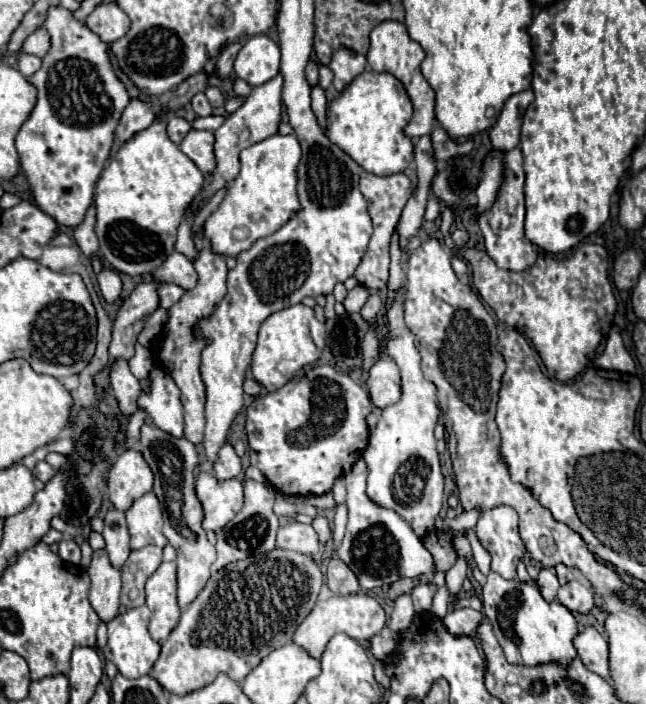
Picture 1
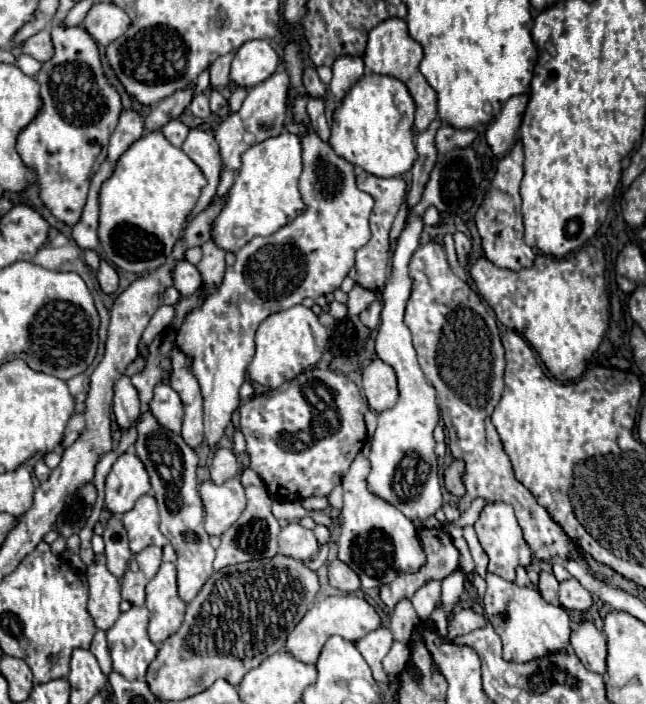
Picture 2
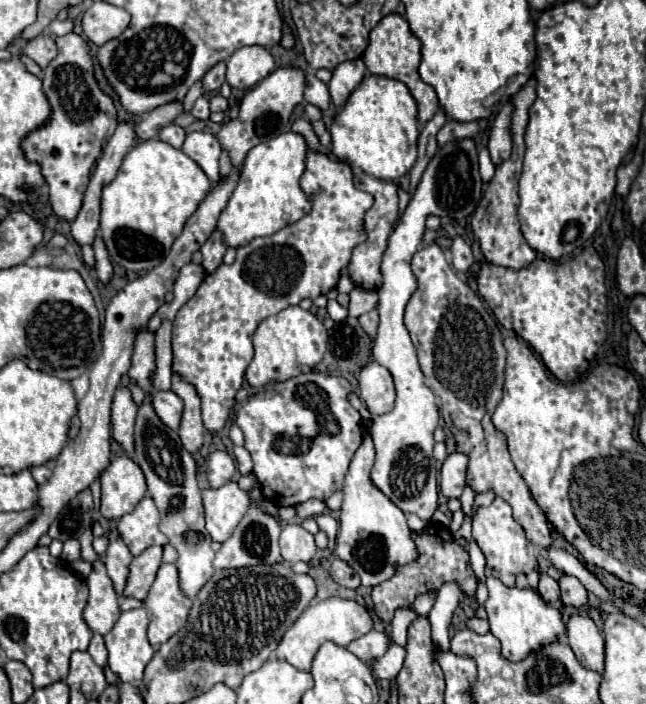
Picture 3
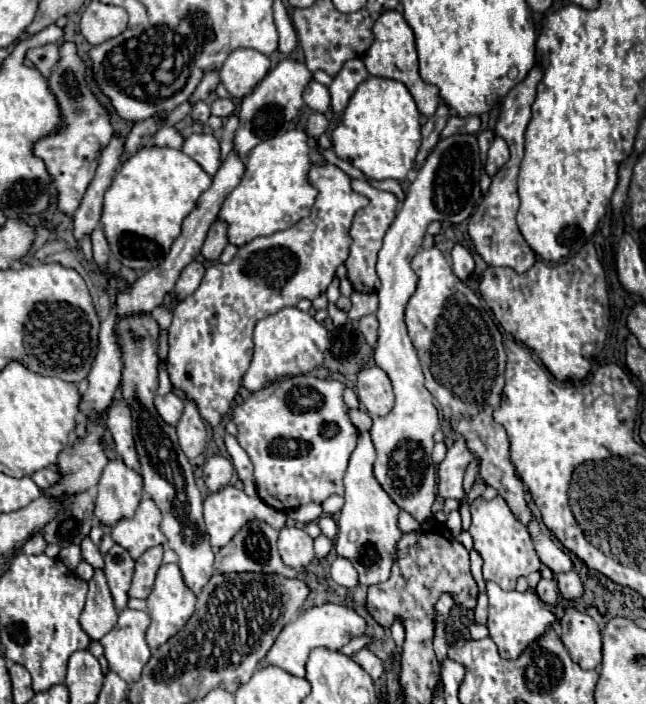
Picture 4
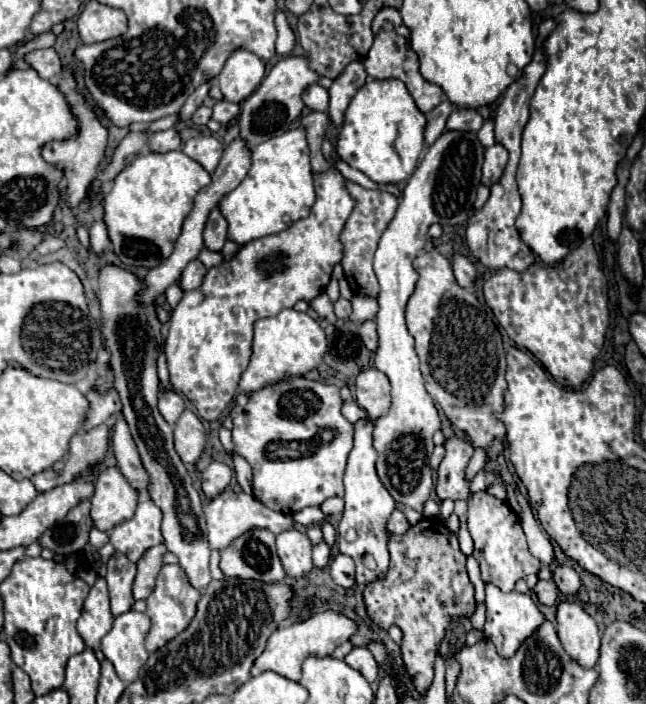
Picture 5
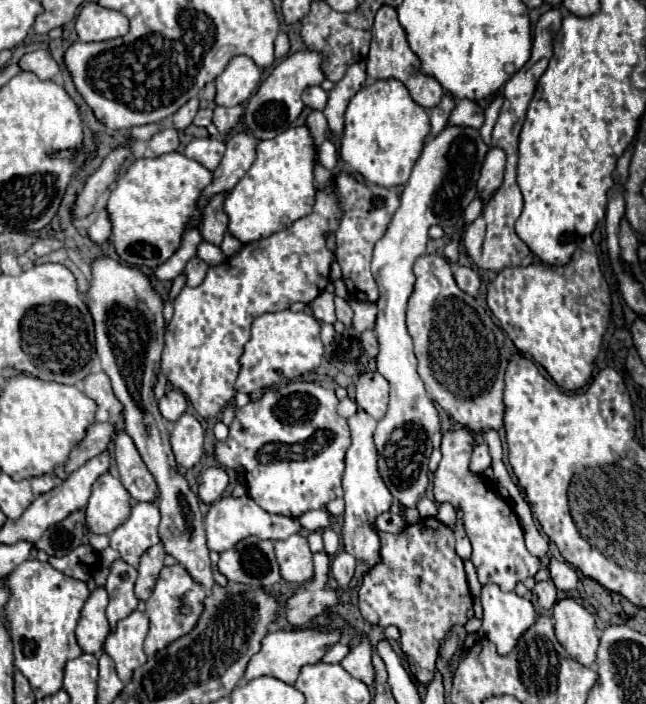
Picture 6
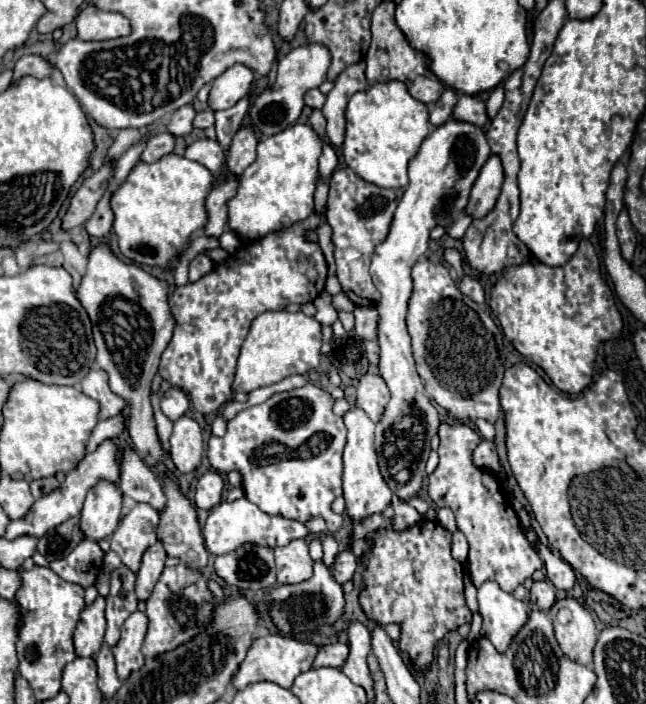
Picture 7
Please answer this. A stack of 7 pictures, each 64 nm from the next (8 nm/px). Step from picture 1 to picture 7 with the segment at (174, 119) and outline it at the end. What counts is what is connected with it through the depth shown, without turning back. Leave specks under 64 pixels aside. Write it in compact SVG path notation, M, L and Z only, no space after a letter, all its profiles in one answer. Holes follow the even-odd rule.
M162 132L162 134L148 138L148 144L146 144L140 160L146 164L152 164L152 162L160 160L162 156L170 154L172 150L174 150L174 136L168 132Z

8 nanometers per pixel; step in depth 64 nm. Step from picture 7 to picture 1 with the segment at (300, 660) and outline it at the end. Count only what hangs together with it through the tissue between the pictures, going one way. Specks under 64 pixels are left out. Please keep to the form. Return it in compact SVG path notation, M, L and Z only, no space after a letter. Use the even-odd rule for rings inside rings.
M350 594L350 596L332 596L328 600L320 600L312 612L304 618L304 622L296 628L292 642L300 648L304 648L312 658L320 658L328 640L342 632L346 636L352 636L356 642L368 640L370 636L378 634L382 628L386 626L386 614L382 610L382 606L368 594Z

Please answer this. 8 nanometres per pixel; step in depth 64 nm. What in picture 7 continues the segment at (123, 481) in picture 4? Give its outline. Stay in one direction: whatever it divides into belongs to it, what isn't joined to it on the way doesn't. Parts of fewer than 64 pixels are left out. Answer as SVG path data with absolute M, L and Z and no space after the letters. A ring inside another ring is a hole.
M98 482L96 488L92 488L84 500L82 512L80 512L80 530L86 538L100 542L118 526L122 514L122 494L116 484L112 482Z

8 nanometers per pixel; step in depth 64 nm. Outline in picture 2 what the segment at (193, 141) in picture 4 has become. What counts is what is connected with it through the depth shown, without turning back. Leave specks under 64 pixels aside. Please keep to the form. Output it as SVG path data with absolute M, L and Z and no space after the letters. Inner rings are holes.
M190 130L186 142L182 144L182 150L200 166L202 174L206 176L208 180L208 186L202 190L200 194L200 200L194 208L194 212L188 216L188 220L192 220L198 212L202 212L210 200L214 198L216 194L216 188L218 188L218 176L220 176L220 168L222 168L222 160L220 160L220 148L216 144L216 138L212 132L206 132L206 130Z

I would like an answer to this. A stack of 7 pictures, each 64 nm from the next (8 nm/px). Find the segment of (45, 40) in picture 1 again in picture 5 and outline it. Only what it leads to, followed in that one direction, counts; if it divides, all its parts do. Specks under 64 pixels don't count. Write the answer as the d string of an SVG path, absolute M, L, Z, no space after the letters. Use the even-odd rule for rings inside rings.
M44 48L44 50L34 50L34 52L28 52L24 56L24 60L38 72L40 78L52 78L52 76L58 76L60 70L62 70L62 64L60 64L60 58L56 54L54 48Z

